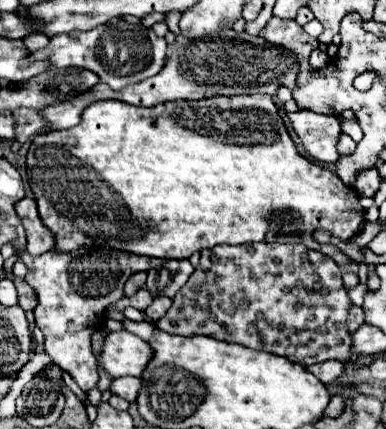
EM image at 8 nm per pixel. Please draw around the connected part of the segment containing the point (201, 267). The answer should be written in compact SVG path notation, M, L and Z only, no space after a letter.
M282 243L216 245L202 253L192 277L174 297L172 307L156 327L170 335L208 335L218 341L240 343L250 349L288 357L306 367L330 359L348 363L352 353L352 339L346 325L350 307L352 301L342 287L342 269L320 251L304 249L304 245Z

